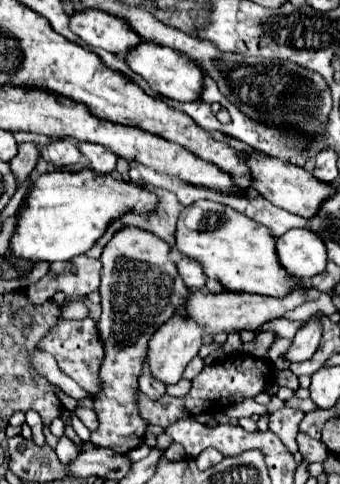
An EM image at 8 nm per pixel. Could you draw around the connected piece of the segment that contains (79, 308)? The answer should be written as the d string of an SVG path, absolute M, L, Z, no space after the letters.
M69 302L63 307L61 318L65 319L84 319L89 315L89 309L82 302Z

